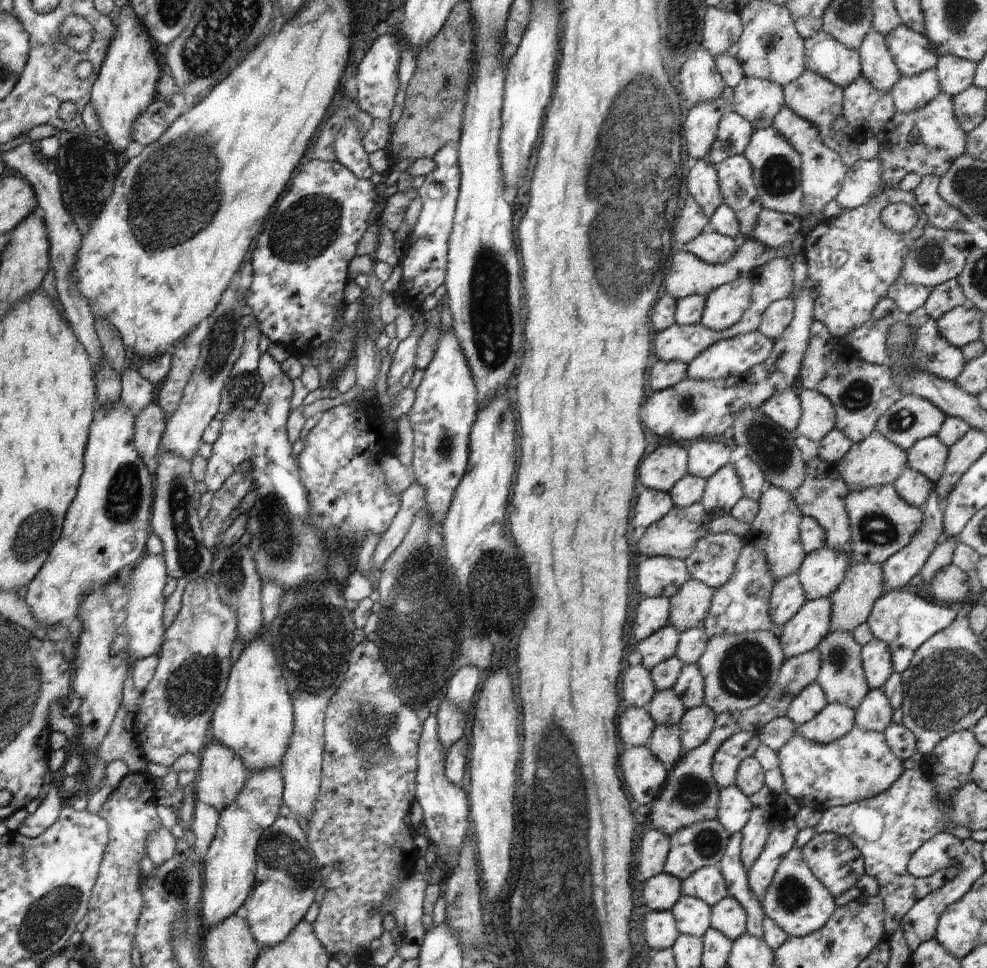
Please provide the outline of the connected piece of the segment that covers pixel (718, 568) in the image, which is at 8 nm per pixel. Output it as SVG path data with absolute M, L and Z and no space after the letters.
M734 532L708 533L696 543L694 552L684 559L692 579L699 580L711 589L722 588L730 580L745 540Z

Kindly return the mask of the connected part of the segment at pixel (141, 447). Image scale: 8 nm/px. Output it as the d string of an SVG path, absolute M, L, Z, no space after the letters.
M150 402L135 416L135 448L140 458L146 464L148 472L154 477L158 466L158 448L160 448L162 433L165 429L164 412L156 404Z

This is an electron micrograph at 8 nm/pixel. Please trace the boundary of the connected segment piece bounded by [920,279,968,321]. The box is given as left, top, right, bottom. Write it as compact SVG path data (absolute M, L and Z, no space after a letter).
M950 279L933 287L920 313L936 321L946 312L965 304L968 304L968 300L964 296L962 287L956 279Z

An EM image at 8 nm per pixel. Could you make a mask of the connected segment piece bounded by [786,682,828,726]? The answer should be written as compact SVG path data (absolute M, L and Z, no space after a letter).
M816 682L804 688L790 704L786 717L797 726L812 720L826 705L827 700L822 687Z

